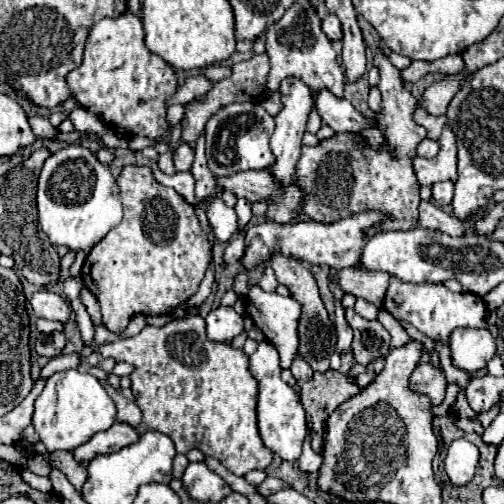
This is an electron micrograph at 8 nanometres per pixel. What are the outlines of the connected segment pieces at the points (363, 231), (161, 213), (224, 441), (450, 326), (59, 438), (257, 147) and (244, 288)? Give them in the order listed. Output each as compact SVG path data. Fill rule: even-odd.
M362 212L332 224L316 224L314 220L302 220L298 224L284 224L284 226L274 222L262 222L250 226L246 230L244 266L250 270L260 262L270 260L270 256L276 250L282 250L284 256L292 256L320 266L336 266L336 268L360 266L360 252L364 250L364 244L368 244L368 240L372 238L368 234L368 228L372 228L372 224L380 224L380 220L384 220L380 212Z
M126 166L118 176L118 186L122 194L124 218L90 250L82 266L82 282L98 298L102 308L102 324L114 334L122 334L136 314L170 314L178 304L186 302L198 292L198 286L212 260L212 244L194 214L194 206L190 206L174 188L158 184L150 168Z
M200 316L172 320L162 328L146 326L132 338L100 344L98 352L136 366L130 374L132 394L144 414L144 424L170 436L176 452L186 454L198 448L236 476L266 470L272 464L274 454L264 446L256 426L258 382L248 370L248 356L230 344L210 342Z
M390 278L390 286L386 290L384 308L398 320L408 320L420 332L428 334L434 340L440 340L448 346L448 336L456 328L484 328L486 326L486 304L480 296L470 292L452 292L444 284L404 284Z
M62 370L48 378L44 392L34 404L32 424L48 452L74 450L96 432L108 430L116 422L116 406L104 386L86 370Z
M230 104L220 108L206 124L206 158L214 176L234 176L246 170L266 170L276 158L270 152L274 118L260 104Z
M240 272L236 278L234 278L234 284L232 284L232 290L238 294L238 298L244 298L249 291L249 277L246 272Z

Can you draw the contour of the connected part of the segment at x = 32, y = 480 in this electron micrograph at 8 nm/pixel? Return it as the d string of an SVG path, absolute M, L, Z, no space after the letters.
M24 470L22 472L22 478L34 488L34 490L40 490L40 492L52 492L52 482L48 476L34 476L32 472Z

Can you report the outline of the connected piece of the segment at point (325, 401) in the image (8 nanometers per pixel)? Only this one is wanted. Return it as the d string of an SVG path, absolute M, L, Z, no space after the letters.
M336 370L328 372L314 372L312 380L298 382L302 388L300 400L306 410L310 436L312 436L312 450L322 454L324 450L324 432L328 416L348 398L362 392L354 378L348 378Z

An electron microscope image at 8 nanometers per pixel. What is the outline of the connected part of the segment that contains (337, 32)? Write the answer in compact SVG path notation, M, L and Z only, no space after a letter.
M328 14L326 20L322 20L322 30L330 40L342 40L344 32L340 28L340 18L336 14Z

